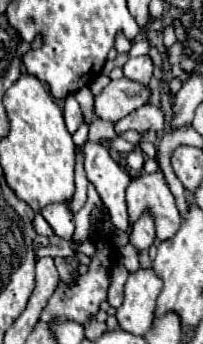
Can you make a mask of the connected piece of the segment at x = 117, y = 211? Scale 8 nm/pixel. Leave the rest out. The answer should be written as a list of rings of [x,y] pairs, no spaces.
[[[88,142],[84,146],[84,166],[88,180],[96,186],[102,202],[108,206],[112,224],[118,230],[128,228],[128,212],[126,212],[126,200],[124,190],[130,184],[130,176],[120,170],[116,160],[110,156],[108,146],[102,142]]]

